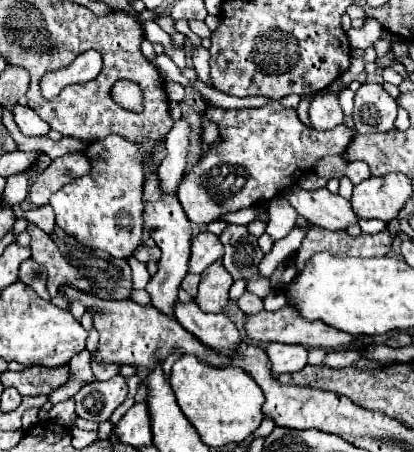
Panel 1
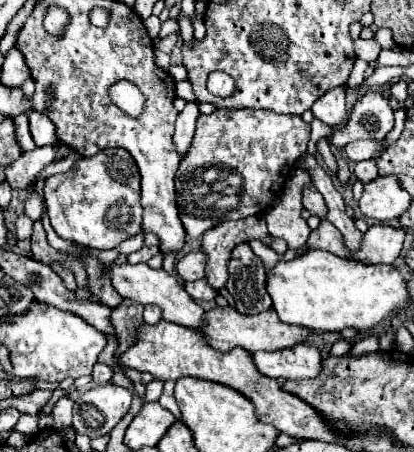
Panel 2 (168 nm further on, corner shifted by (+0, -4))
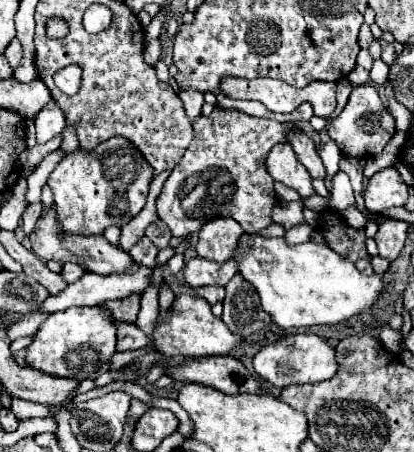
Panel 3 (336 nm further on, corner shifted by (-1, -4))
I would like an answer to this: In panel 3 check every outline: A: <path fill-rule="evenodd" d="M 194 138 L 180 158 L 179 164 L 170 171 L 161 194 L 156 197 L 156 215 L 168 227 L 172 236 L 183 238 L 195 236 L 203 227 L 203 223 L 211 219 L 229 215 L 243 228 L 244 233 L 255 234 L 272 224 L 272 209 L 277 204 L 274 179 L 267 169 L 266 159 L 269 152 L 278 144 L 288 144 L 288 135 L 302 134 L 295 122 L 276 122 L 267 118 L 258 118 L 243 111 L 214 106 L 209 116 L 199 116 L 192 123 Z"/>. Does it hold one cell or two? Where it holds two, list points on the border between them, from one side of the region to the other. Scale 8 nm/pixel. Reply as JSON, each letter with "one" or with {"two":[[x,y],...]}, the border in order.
{"A":"one"}

